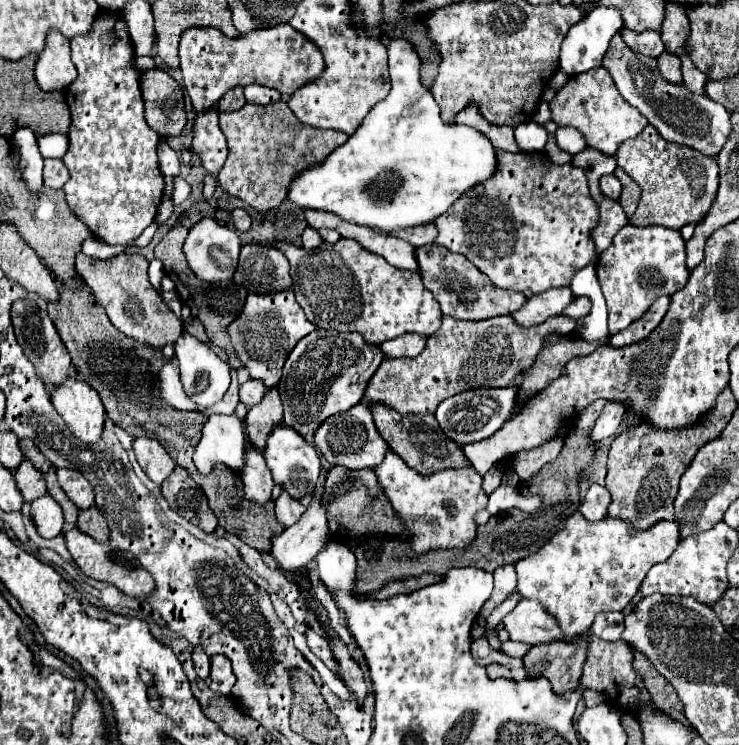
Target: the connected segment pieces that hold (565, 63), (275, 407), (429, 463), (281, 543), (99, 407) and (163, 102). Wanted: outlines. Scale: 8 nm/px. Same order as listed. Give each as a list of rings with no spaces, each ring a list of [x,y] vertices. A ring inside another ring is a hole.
[[[595,7],[593,11],[589,11],[585,15],[585,19],[581,19],[579,23],[575,23],[563,43],[561,43],[561,59],[559,59],[559,69],[567,75],[579,75],[585,73],[593,67],[601,65],[601,59],[609,47],[609,39],[621,31],[623,27],[623,17],[621,17],[621,9],[619,7]]]
[[[271,387],[265,393],[265,399],[259,405],[253,405],[247,411],[247,417],[243,421],[245,425],[245,433],[247,433],[247,441],[253,449],[263,451],[265,449],[265,439],[269,435],[269,427],[277,425],[283,421],[283,407],[281,407],[281,399],[275,387]]]
[[[385,403],[369,405],[369,409],[371,409],[379,435],[389,443],[391,451],[401,455],[401,459],[415,471],[429,475],[431,471],[467,465],[467,457],[463,455],[461,447],[457,443],[453,443],[445,433],[441,433],[441,427],[439,427],[435,415],[431,415],[431,413],[429,415],[401,415],[399,411],[385,407]]]
[[[323,477],[315,491],[315,499],[307,507],[307,513],[299,519],[299,523],[271,539],[269,553],[283,573],[295,573],[305,567],[321,551],[321,547],[325,547],[329,539],[325,509],[321,505],[321,487]]]
[[[67,379],[51,391],[51,401],[77,439],[83,443],[95,443],[101,439],[107,413],[95,389],[83,381]]]
[[[161,69],[141,75],[141,93],[145,101],[145,119],[159,137],[177,137],[187,123],[183,89]]]

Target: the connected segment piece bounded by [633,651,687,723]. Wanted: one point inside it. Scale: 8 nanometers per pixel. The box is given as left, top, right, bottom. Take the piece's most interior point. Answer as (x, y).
(661, 691)

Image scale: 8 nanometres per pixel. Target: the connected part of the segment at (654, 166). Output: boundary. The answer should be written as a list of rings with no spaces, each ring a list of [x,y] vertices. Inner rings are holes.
[[[647,125],[641,135],[621,143],[615,159],[617,165],[641,187],[641,201],[635,215],[629,219],[629,223],[637,227],[663,225],[681,229],[687,223],[697,223],[709,211],[719,187],[719,169],[715,159],[709,159],[709,155],[701,155],[691,147],[663,139],[653,125]]]

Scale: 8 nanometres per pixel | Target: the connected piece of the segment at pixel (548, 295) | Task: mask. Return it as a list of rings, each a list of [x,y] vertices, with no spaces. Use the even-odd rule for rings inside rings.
[[[559,287],[553,291],[545,291],[541,295],[533,295],[511,317],[523,327],[531,327],[531,325],[543,323],[553,315],[561,315],[573,301],[575,301],[573,291],[569,291],[569,287]]]

